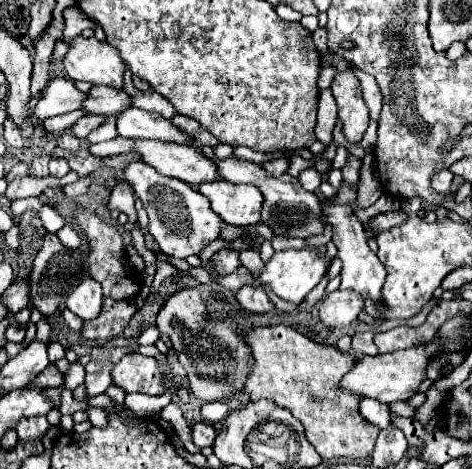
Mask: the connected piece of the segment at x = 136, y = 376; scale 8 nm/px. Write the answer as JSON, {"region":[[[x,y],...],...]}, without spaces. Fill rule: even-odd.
{"region":[[[139,353],[125,355],[113,367],[113,383],[125,393],[145,393],[163,395],[165,387],[157,371],[157,361],[153,357],[143,357]]]}

